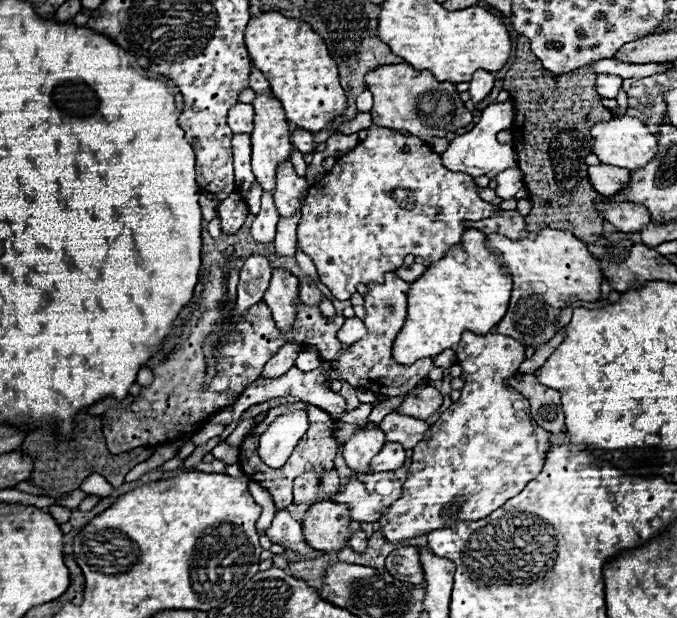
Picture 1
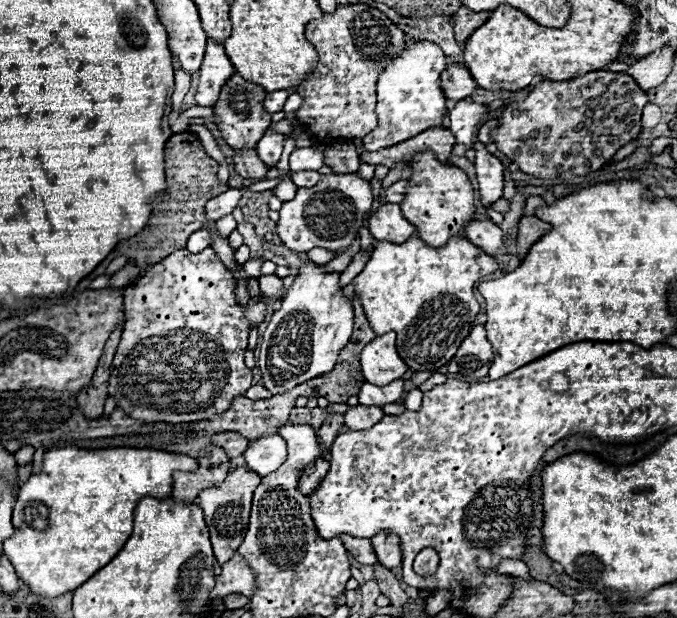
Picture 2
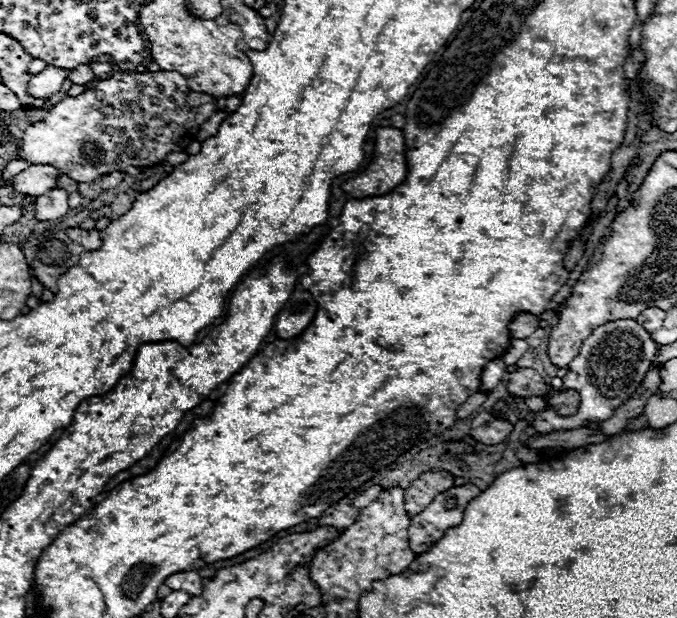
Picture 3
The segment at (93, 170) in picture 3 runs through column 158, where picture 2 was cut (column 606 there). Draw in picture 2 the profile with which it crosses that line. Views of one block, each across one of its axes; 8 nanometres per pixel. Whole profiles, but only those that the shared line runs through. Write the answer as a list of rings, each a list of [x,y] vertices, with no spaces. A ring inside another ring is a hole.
[[[588,72],[586,76],[564,80],[564,82],[538,82],[524,100],[508,104],[498,118],[498,126],[490,132],[498,150],[520,166],[522,172],[536,178],[564,178],[572,180],[576,176],[586,176],[588,172],[600,170],[616,150],[632,142],[642,126],[642,108],[648,104],[646,92],[634,82],[632,76],[620,72]]]

